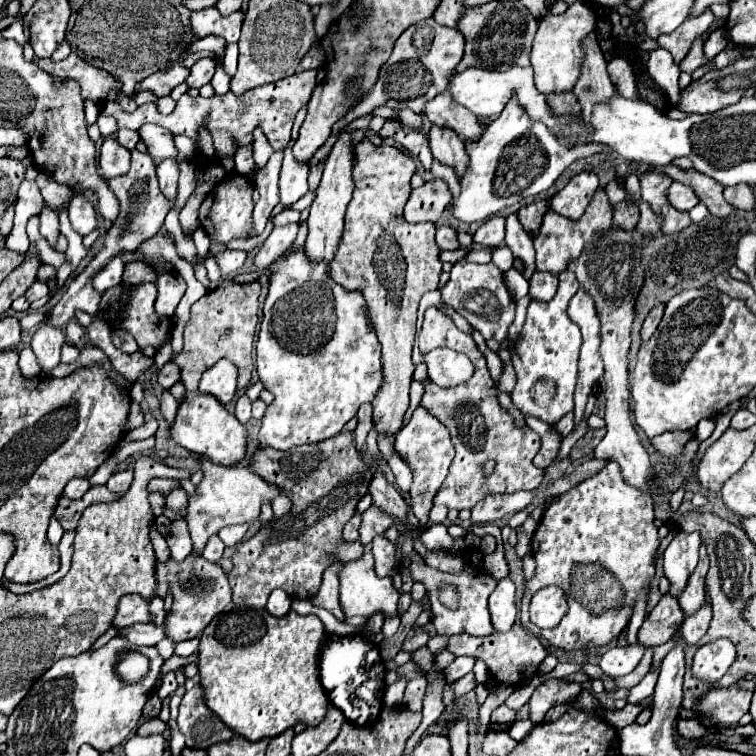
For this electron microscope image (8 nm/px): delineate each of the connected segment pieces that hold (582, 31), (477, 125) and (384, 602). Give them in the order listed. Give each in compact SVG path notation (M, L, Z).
M581 2L571 4L563 14L547 14L539 22L539 30L533 40L531 66L535 70L535 86L543 94L571 92L579 80L581 64L585 60L585 38L595 32L597 16Z
M441 92L425 106L425 116L431 124L451 128L465 140L477 142L481 132L485 130L485 124L475 118L467 108L461 108L459 104L453 104L449 92Z
M363 554L359 560L347 562L343 566L343 570L339 572L339 600L341 600L341 610L347 614L357 614L357 616L365 616L371 618L373 614L381 612L385 618L395 616L397 614L397 590L393 588L393 580L391 576L377 576L373 570L373 560L371 554Z

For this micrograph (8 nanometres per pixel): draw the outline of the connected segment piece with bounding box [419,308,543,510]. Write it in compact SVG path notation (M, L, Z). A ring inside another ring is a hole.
M429 308L425 312L425 322L419 334L419 348L421 352L429 352L437 346L447 346L455 348L457 352L465 352L475 366L475 374L471 376L471 380L455 388L441 388L435 386L433 382L425 382L425 394L421 406L427 408L435 418L439 418L449 428L455 446L455 458L451 462L449 474L441 484L441 488L437 490L433 504L443 504L447 508L457 508L457 510L463 508L471 510L481 498L491 494L535 490L543 480L543 470L535 468L531 460L539 452L541 438L531 428L523 430L515 428L511 414L499 406L485 358L479 352L473 338L463 334L449 316L439 312L437 308ZM487 460L495 460L495 470L489 476L485 476L483 472Z

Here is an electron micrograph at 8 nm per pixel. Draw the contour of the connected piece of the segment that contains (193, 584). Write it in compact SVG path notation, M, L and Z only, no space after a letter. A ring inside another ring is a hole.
M189 556L183 564L177 564L173 560L169 560L167 564L157 562L157 580L159 580L159 588L155 592L157 596L165 598L165 592L169 588L173 592L173 606L165 622L165 636L171 638L173 642L183 642L199 636L205 630L205 626L213 620L213 616L217 616L231 604L231 588L225 570L219 564L207 562L205 558ZM181 578L185 578L183 590Z

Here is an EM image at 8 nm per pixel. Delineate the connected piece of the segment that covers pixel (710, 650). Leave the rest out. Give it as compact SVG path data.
M721 638L715 642L703 644L695 652L691 674L693 674L693 678L697 678L705 684L715 684L729 670L735 656L737 656L737 652L735 652L735 646L731 640Z

